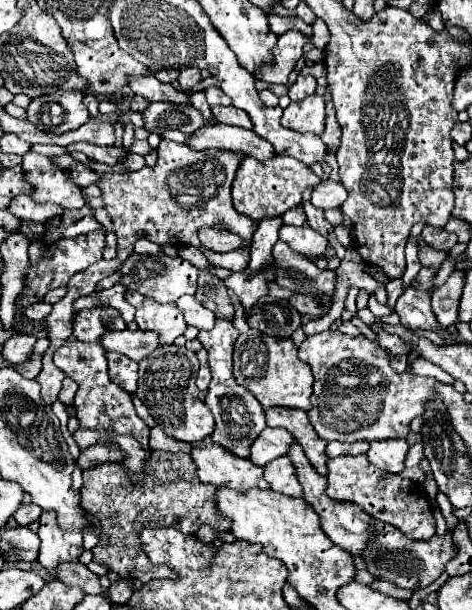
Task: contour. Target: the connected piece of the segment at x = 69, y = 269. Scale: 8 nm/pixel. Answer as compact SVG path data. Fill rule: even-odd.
M94 231L94 233L78 235L78 237L72 237L72 239L60 239L60 241L56 243L56 249L54 249L52 253L50 253L50 251L44 251L44 259L40 261L38 267L30 267L30 271L28 271L28 275L26 275L24 291L22 291L22 293L18 295L18 299L16 299L18 309L20 309L20 307L28 307L28 305L40 301L40 299L46 295L46 291L50 291L50 289L64 287L66 281L68 281L74 273L78 273L78 271L86 269L88 265L92 265L94 261L102 259L102 247L104 247L104 245L106 245L106 241L104 241L104 231Z

